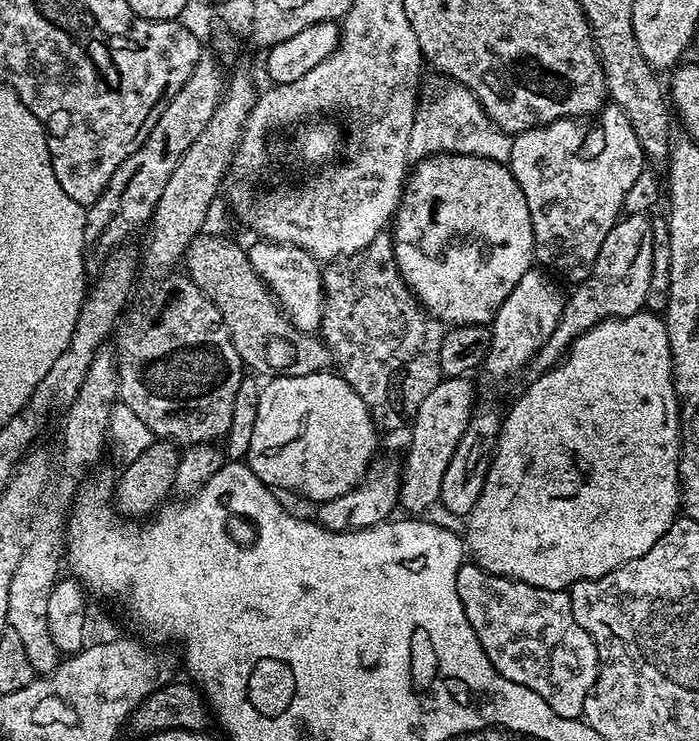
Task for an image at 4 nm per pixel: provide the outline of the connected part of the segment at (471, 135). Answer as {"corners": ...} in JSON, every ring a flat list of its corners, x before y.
{"corners":[[452,82,449,88,436,88,417,103,414,126,410,130,408,159,419,162,427,156,477,156,507,164,512,149,512,136,503,132,484,112,469,88]]}

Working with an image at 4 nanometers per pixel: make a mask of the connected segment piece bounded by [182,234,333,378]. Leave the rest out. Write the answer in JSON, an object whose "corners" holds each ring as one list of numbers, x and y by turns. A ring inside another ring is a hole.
{"corners":[[201,234,190,242,182,257,188,279,218,306,222,322,238,350,245,369,265,372,271,378,281,374,314,374,333,363,332,351,319,335,300,332,289,321,267,282,250,266,247,251,220,236]]}

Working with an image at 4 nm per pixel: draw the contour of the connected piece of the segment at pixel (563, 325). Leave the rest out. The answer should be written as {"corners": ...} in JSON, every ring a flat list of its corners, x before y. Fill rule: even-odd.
{"corners":[[625,215,606,234,602,250,594,262,592,272,585,280,575,285,576,293,567,297,561,318,550,334,549,340,536,352,534,367,537,373,555,368,564,358,573,340,577,340,586,330,599,324,601,320,623,318,641,311,649,289,651,276,651,222,647,215]]}

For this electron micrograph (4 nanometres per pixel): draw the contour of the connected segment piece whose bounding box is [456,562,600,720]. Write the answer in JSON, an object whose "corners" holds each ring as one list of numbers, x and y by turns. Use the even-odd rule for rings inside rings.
{"corners":[[475,562,461,564,456,577,462,610,492,665,510,682,534,690,554,714,581,719,586,698,596,685,600,659,590,634,574,618,571,595,542,590,511,576,491,576]]}

